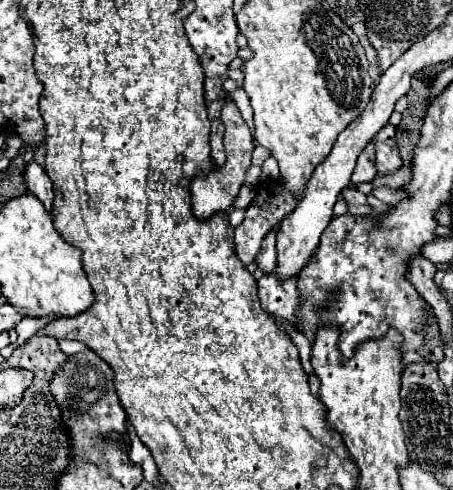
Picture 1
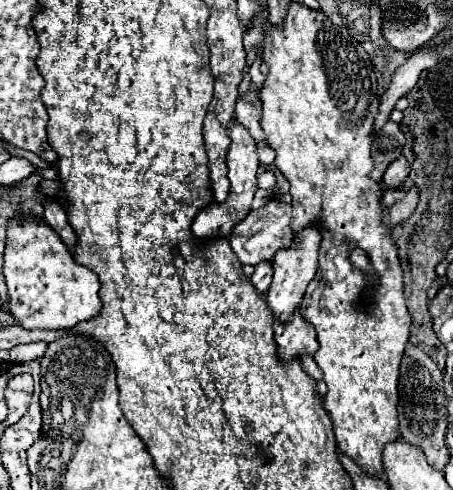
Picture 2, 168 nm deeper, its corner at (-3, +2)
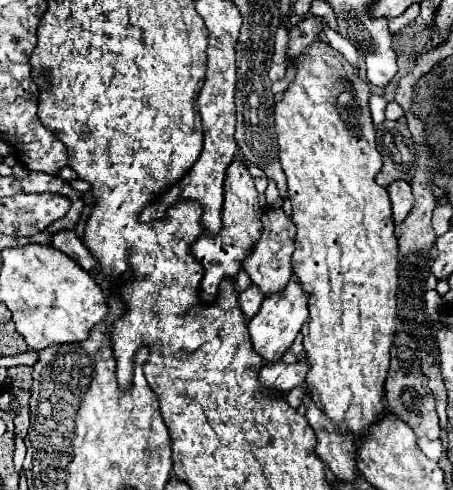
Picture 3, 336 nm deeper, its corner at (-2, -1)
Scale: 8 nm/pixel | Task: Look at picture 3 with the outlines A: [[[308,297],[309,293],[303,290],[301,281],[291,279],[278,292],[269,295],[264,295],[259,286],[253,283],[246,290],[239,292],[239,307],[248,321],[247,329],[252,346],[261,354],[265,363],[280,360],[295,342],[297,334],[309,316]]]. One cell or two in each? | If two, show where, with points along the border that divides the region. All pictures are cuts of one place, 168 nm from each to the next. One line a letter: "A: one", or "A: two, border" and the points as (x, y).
A: two, border (264, 295), (258, 309), (248, 321)

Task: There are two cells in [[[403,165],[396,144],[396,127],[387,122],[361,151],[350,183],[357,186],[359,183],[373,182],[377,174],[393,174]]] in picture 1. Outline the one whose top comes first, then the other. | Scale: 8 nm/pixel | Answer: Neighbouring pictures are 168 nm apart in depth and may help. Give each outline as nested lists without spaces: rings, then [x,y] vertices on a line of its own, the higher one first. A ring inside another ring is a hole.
[[[387,122],[373,136],[372,143],[375,146],[375,163],[378,174],[393,174],[404,165],[396,144],[396,127],[394,125]]]
[[[369,142],[357,158],[355,169],[350,179],[352,185],[357,186],[359,183],[373,182],[373,178],[378,174],[375,156],[375,146],[373,146],[372,142]]]

